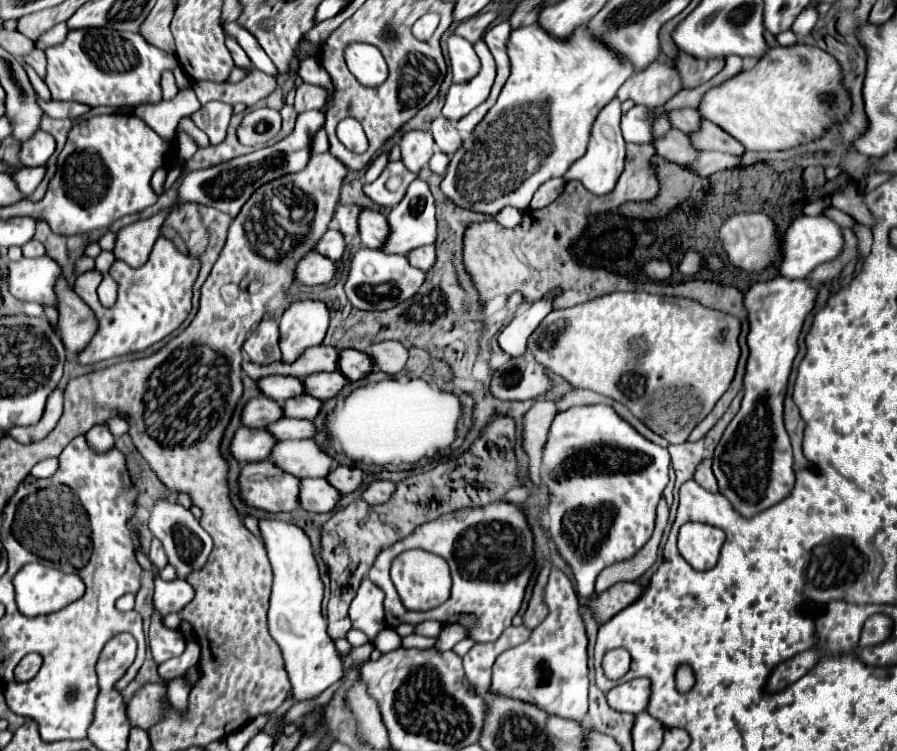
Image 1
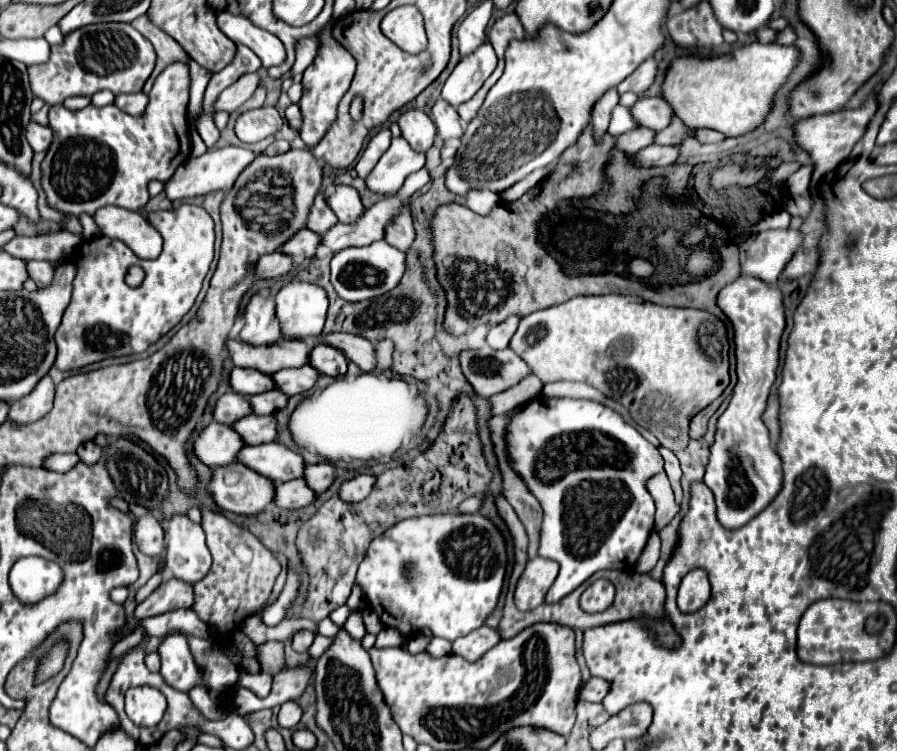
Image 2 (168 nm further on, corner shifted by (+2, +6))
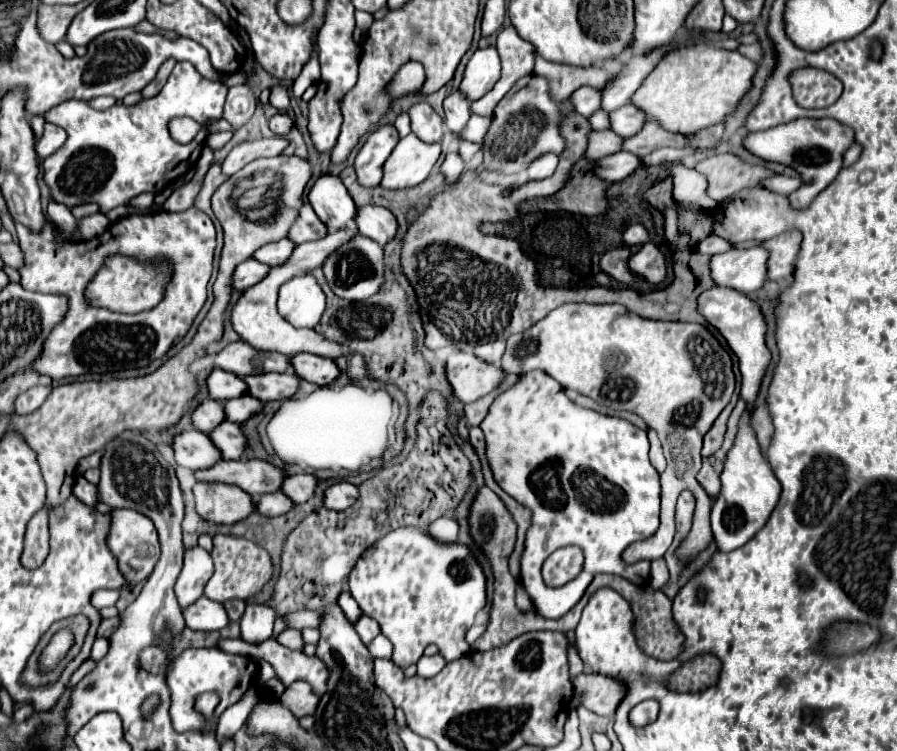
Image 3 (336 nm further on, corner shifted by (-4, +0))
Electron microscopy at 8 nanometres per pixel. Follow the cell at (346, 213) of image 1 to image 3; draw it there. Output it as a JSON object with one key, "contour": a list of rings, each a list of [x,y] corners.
{"contour":[[[304,203],[304,207],[300,209],[298,219],[294,221],[294,227],[290,227],[290,235],[286,235],[292,243],[304,243],[304,241],[316,241],[322,239],[328,233],[326,225],[316,217],[316,213],[312,211],[312,207],[308,203]]]}

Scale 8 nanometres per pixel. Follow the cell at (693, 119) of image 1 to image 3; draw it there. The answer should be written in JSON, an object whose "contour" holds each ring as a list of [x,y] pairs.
{"contour":[[[624,105],[618,111],[610,113],[610,129],[616,135],[624,135],[624,137],[630,137],[630,135],[638,133],[642,129],[644,121],[646,121],[646,115],[642,115],[632,105]]]}

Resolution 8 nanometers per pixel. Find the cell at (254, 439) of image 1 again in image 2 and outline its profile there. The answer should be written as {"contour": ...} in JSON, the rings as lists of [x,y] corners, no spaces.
{"contour":[[[210,423],[194,443],[196,457],[208,467],[220,467],[236,461],[236,453],[244,447],[240,435],[230,425]]]}

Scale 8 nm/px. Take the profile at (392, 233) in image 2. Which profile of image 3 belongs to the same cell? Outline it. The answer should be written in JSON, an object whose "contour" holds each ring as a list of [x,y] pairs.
{"contour":[[[376,205],[358,207],[354,223],[360,235],[370,237],[380,245],[388,243],[396,235],[396,229],[398,229],[394,215],[386,207],[376,207]]]}

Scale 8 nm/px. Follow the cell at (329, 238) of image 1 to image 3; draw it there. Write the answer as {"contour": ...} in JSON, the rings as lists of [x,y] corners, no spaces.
{"contour":[[[280,239],[280,241],[274,241],[274,243],[266,243],[266,247],[260,247],[258,251],[254,251],[252,259],[274,267],[274,265],[286,263],[292,249],[294,249],[294,243],[290,243],[288,239]]]}

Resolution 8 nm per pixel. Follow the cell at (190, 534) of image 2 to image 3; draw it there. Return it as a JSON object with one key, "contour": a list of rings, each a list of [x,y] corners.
{"contour":[[[192,547],[184,555],[184,567],[176,579],[174,593],[180,609],[196,603],[204,595],[204,587],[212,575],[212,557],[202,547]]]}

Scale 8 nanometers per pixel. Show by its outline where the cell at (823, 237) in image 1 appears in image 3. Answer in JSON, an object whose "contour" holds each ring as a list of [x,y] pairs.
{"contour":[[[762,247],[718,253],[708,261],[710,279],[716,287],[730,287],[740,293],[752,293],[766,281],[766,261],[768,251]]]}

